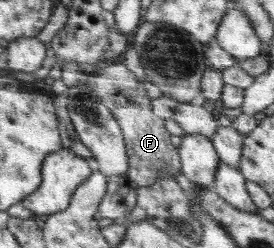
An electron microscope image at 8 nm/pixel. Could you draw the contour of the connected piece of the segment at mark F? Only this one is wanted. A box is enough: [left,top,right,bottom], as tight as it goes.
[62,61,181,187]

